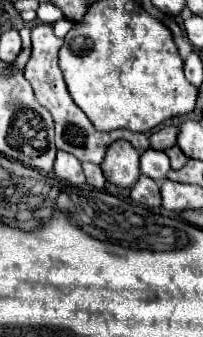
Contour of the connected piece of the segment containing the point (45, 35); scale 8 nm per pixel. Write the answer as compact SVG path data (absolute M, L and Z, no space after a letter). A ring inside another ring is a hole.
M35 24L31 26L31 58L25 66L25 78L29 80L29 84L33 86L35 98L41 106L45 106L53 120L55 120L55 144L59 150L73 154L77 160L81 162L95 162L99 164L103 160L103 154L107 150L107 146L115 140L129 140L139 152L145 152L149 148L147 144L147 136L139 134L139 132L129 132L129 130L113 130L113 132L99 132L95 130L95 126L91 124L91 120L77 108L77 104L71 100L67 86L63 82L63 74L57 66L57 52L63 46L63 38L57 38L53 34L53 26L49 24Z

